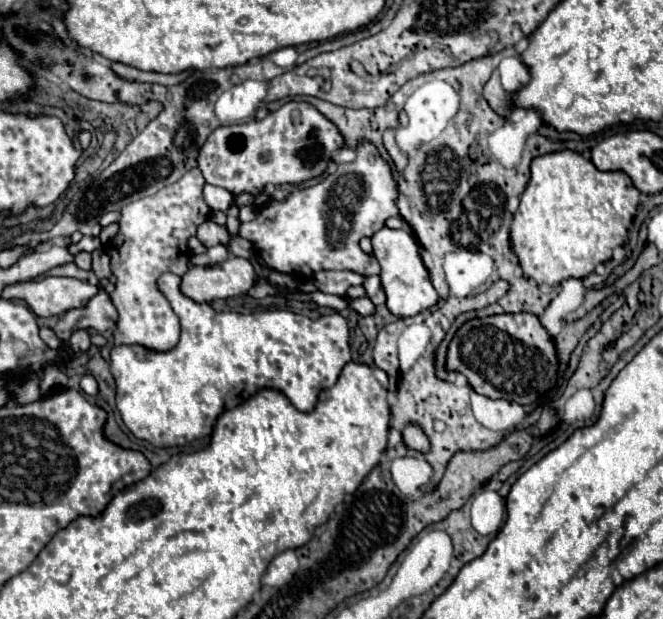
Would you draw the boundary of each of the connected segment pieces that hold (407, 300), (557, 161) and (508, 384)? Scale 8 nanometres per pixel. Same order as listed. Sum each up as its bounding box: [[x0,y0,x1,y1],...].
[[373,227,437,317],[511,149,639,285],[447,313,559,405]]

